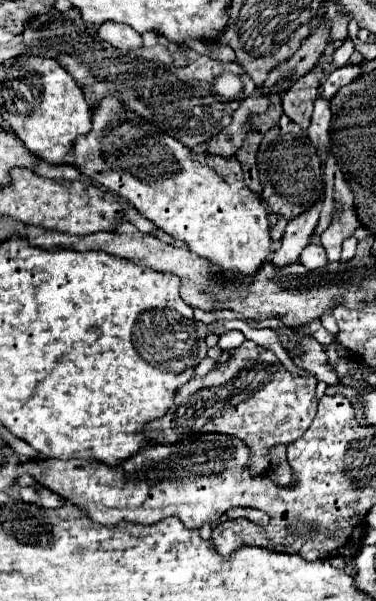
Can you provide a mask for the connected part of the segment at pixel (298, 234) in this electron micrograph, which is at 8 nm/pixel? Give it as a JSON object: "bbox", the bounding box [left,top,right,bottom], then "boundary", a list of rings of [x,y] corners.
{"bbox":[271,201,321,267],"boundary":[[[321,201],[315,203],[303,215],[295,217],[287,223],[283,239],[281,239],[281,247],[273,253],[271,263],[275,267],[285,267],[287,263],[297,263],[299,261],[299,253],[303,251],[303,247],[309,245],[309,239],[311,239],[315,227],[317,227],[319,211],[321,211]]]}

